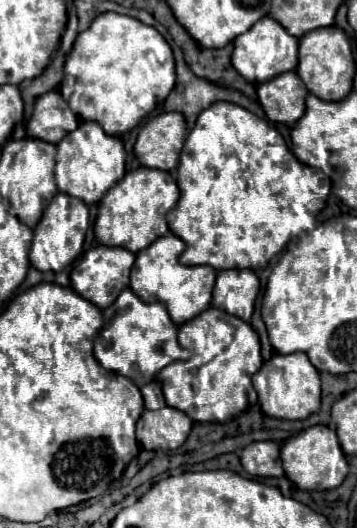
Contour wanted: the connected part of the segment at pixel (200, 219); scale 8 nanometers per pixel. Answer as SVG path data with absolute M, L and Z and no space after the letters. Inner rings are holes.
M217 101L213 103L209 109L205 109L199 117L197 123L193 127L193 131L189 133L181 157L179 157L179 167L177 167L177 185L181 191L179 203L175 209L169 211L167 223L169 229L181 237L185 241L185 251L181 253L181 263L183 265L211 265L213 269L221 271L221 269L261 269L269 263L269 259L273 255L277 255L279 251L283 251L283 247L297 235L305 233L307 229L311 229L315 225L315 217L319 215L319 211L325 207L325 201L329 197L331 191L331 181L329 177L325 177L325 173L321 173L321 169L311 169L309 165L303 165L301 161L297 161L297 157L289 151L285 139L281 137L279 131L275 131L265 119L257 117L255 113L235 105L235 103L227 103L227 101Z

